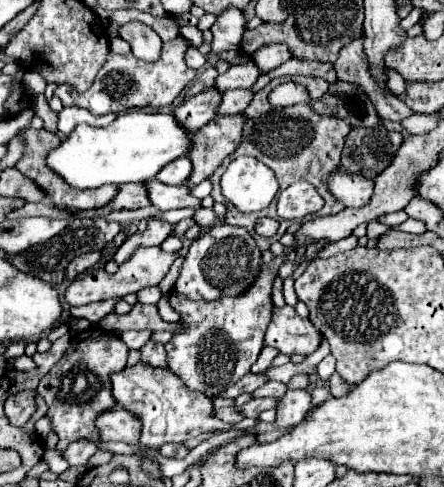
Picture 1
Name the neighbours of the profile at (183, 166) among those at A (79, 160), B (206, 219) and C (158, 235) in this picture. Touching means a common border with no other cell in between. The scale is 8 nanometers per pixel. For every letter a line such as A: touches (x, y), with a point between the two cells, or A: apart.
A: touches (169, 162)
B: apart
C: apart

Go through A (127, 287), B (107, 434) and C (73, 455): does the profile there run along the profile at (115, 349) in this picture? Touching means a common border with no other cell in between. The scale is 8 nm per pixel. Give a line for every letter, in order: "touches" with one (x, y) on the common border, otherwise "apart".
A: apart
B: touches (97, 417)
C: touches (77, 439)

